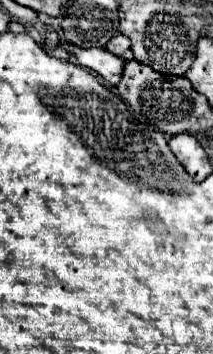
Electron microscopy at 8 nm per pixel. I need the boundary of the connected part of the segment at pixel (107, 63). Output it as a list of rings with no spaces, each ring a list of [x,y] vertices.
[[[65,42],[65,48],[75,56],[75,60],[83,68],[89,68],[89,70],[97,72],[111,86],[119,84],[121,68],[123,68],[123,62],[125,62],[123,56],[115,56],[105,48],[79,48],[79,46],[71,44],[71,42]]]

